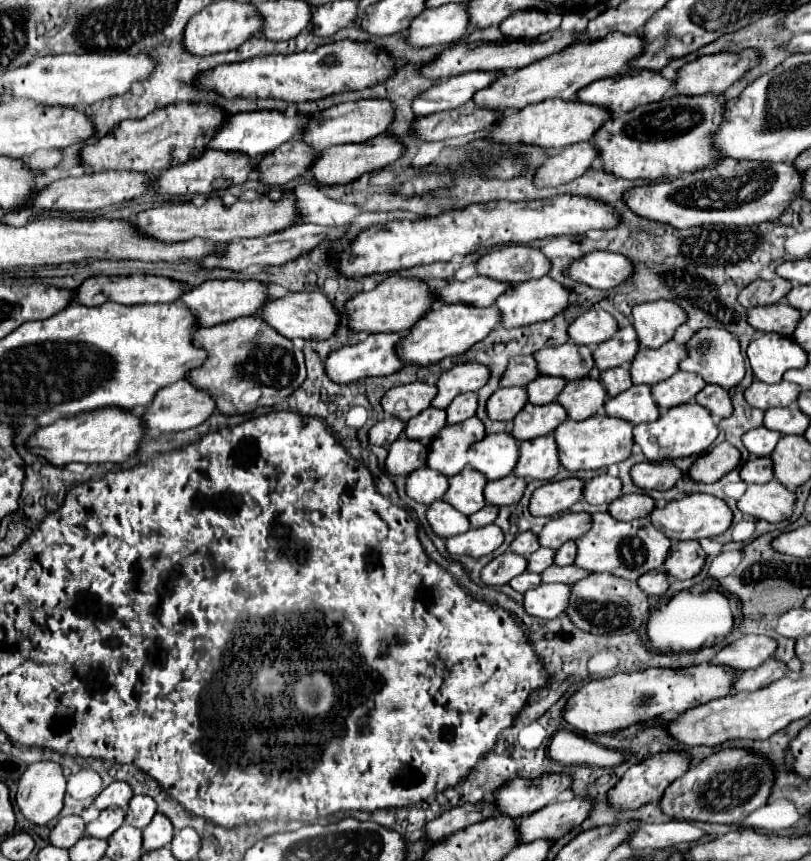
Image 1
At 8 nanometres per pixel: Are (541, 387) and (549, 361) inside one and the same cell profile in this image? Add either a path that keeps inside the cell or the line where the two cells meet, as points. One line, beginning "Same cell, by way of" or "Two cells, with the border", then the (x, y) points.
Two cells, with the border (540, 374), (552, 375), (554, 378), (563, 378), (566, 379), (566, 382)

